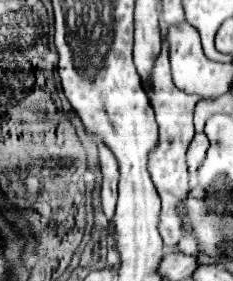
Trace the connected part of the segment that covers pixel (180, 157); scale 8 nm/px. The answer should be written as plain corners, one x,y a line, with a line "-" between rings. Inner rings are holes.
163,44
161,54
153,66
153,76
151,76
151,86
153,86
153,110
155,110
155,118
159,124
159,136
161,136
161,144
155,152
151,152
149,156
149,174
155,182
155,188
161,196
161,218
159,218
159,232
164,245
173,248
179,244
185,232
181,226
181,214
177,210
177,206
187,200
189,194
189,170
187,170
187,148
191,144
193,138
193,110
195,104
201,100
195,94
185,94
179,88
175,88
173,80
171,80
171,66
169,66
169,56
167,56
167,44

